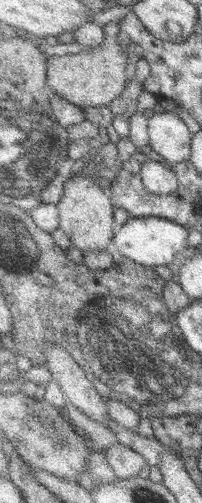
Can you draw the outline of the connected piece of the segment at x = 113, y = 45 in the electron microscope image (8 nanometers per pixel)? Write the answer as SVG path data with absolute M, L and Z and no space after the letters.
M112 22L105 25L106 37L103 43L92 51L80 52L76 55L59 52L58 55L48 58L47 84L50 90L69 101L72 105L81 107L108 107L112 101L124 91L128 80L128 57L124 45L118 44L118 33L121 26Z

